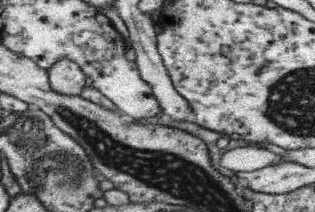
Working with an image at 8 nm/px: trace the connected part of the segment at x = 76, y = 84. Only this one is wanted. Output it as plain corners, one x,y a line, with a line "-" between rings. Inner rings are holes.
63,58
48,70
52,88
60,94
81,95
87,74
73,60

